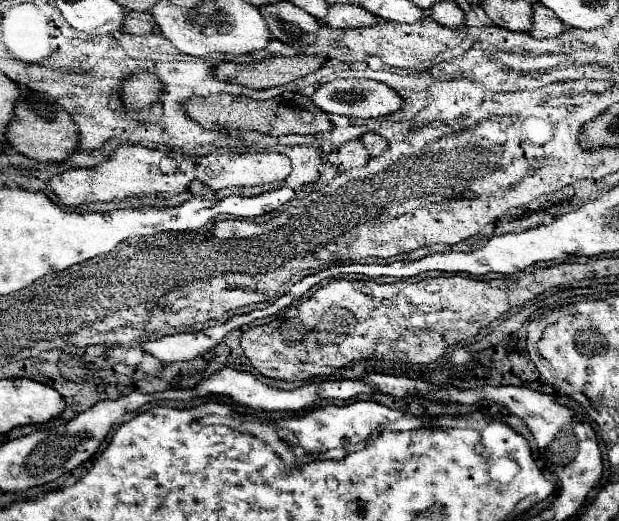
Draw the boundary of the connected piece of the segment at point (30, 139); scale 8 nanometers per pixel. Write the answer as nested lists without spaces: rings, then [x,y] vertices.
[[[39,92],[23,94],[23,98],[17,102],[15,116],[9,122],[7,140],[17,152],[37,162],[65,162],[73,152],[79,150],[79,132],[69,112],[63,110],[53,98]]]

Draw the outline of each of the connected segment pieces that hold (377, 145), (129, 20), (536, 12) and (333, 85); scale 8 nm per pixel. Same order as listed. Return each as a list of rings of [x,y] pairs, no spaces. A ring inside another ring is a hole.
[[[367,132],[361,136],[361,142],[363,146],[367,148],[369,156],[381,156],[385,150],[387,150],[387,140],[381,138],[379,134],[373,134],[373,132]]]
[[[129,12],[125,16],[123,32],[127,34],[151,34],[153,32],[153,16],[149,12]]]
[[[539,2],[533,4],[533,28],[529,32],[533,38],[555,38],[565,30],[567,26],[561,24],[561,20],[557,20],[557,16],[549,12],[549,8]]]
[[[347,78],[347,80],[333,80],[327,84],[321,84],[315,94],[311,96],[311,100],[329,114],[339,114],[339,116],[347,116],[347,118],[381,118],[387,114],[395,114],[399,110],[403,110],[403,98],[389,88],[383,82],[375,82],[375,80],[365,80],[365,78]]]

